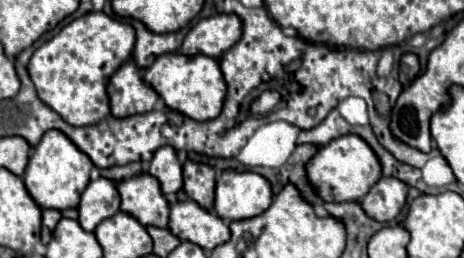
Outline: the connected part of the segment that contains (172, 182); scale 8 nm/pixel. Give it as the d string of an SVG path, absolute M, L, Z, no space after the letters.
M160 147L150 163L150 173L160 181L164 195L176 195L182 189L182 163L176 149Z

